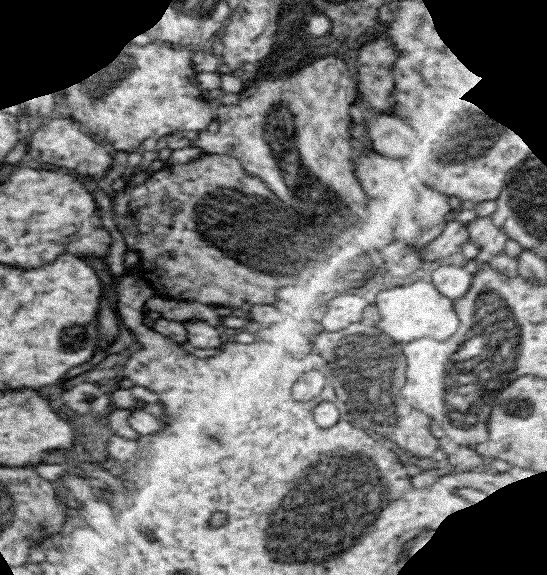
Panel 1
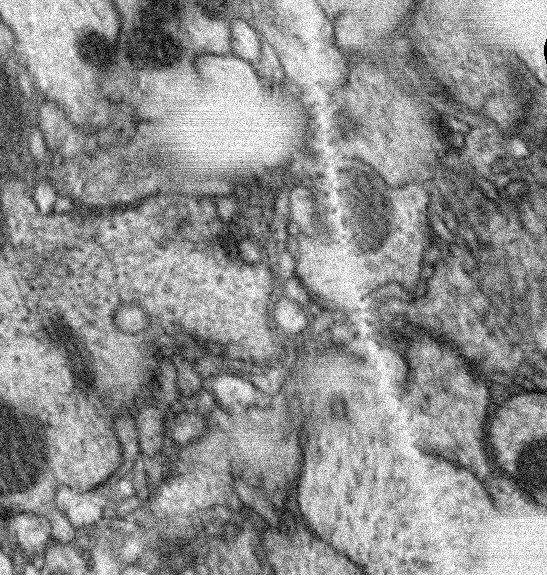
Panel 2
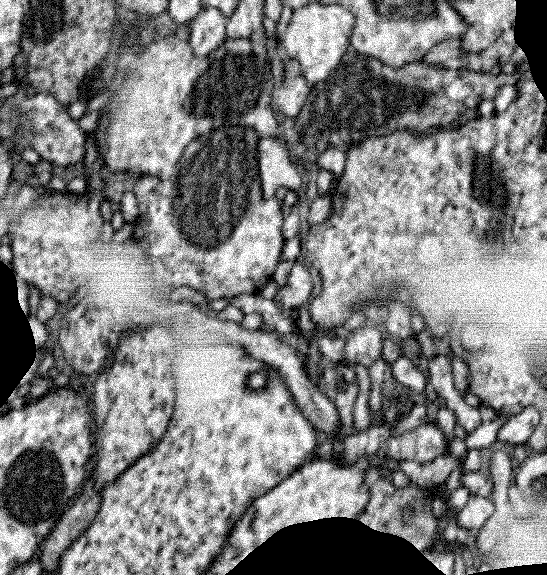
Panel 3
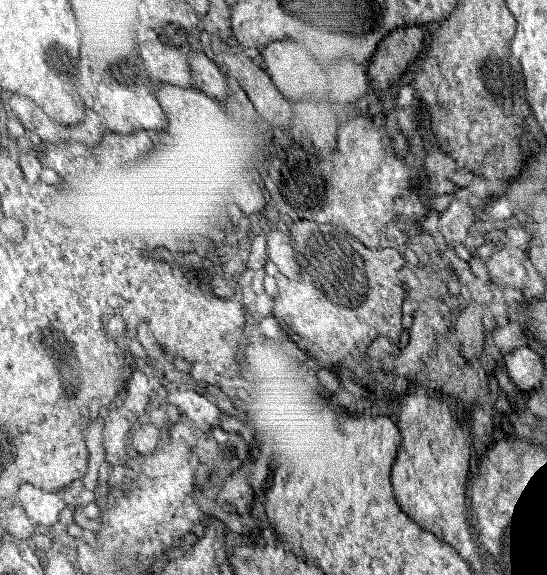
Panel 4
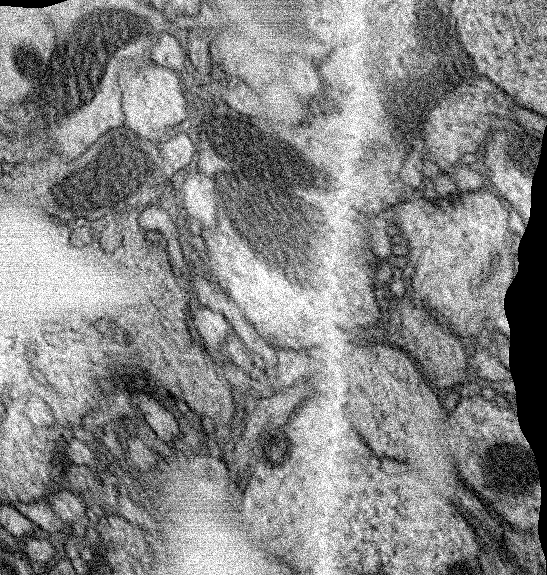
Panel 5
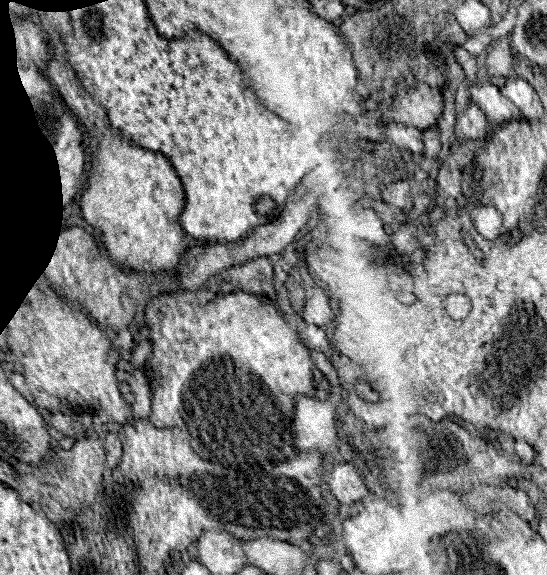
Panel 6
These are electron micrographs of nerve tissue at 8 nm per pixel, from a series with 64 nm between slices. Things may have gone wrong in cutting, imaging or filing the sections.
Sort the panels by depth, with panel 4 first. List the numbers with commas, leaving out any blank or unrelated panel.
4, 2, 3, 6, 5, 1

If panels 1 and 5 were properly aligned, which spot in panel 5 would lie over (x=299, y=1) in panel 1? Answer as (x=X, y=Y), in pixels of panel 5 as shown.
(x=446, y=65)

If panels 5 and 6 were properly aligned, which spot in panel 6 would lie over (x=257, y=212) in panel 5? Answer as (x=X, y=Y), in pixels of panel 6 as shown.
(x=247, y=428)

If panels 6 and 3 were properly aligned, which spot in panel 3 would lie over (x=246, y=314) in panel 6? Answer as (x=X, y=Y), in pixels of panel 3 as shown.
(x=231, y=280)

